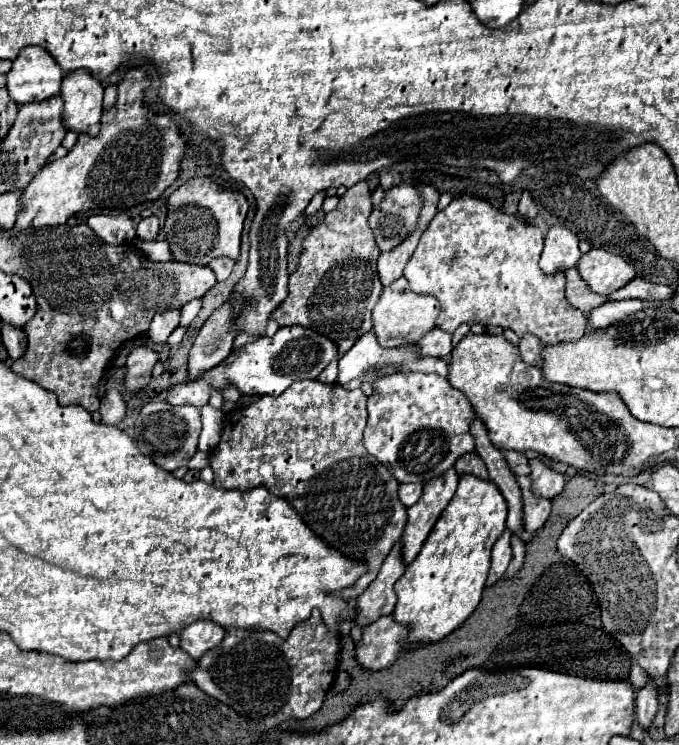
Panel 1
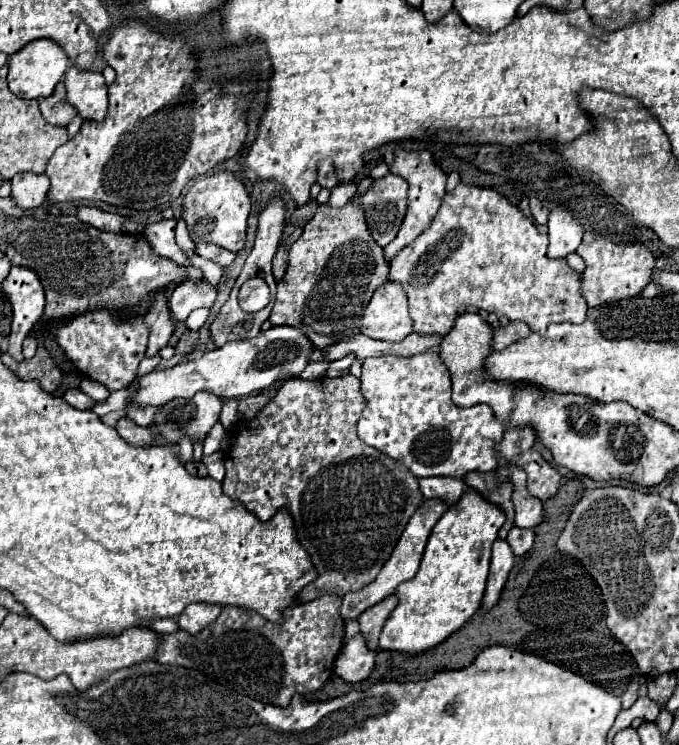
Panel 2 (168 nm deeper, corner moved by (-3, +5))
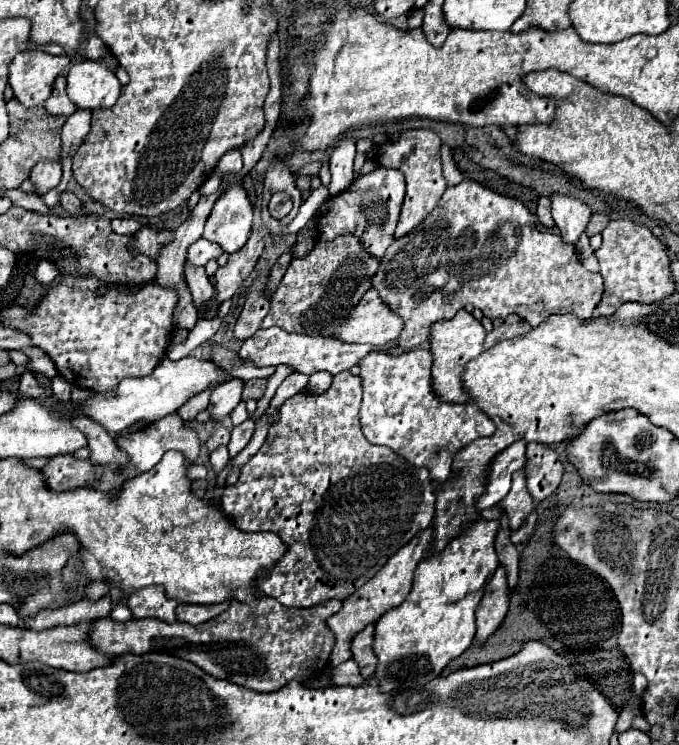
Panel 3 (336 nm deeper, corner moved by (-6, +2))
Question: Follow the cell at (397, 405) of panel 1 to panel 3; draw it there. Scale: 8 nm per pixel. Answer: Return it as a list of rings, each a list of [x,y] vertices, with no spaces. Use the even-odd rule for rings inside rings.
[[[412,349],[406,351],[400,357],[388,357],[386,353],[370,353],[360,361],[360,377],[364,387],[364,399],[360,409],[360,423],[364,437],[374,445],[390,447],[396,455],[404,457],[408,463],[416,467],[426,467],[430,471],[430,481],[444,483],[452,471],[454,471],[454,457],[460,449],[464,449],[468,443],[490,437],[496,431],[496,425],[486,417],[478,405],[454,405],[444,403],[432,387],[432,353],[428,349]]]

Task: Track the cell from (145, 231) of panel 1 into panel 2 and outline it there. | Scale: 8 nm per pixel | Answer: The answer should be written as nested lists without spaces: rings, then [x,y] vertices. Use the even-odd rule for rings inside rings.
[[[161,220],[157,224],[149,224],[143,232],[143,236],[147,238],[147,242],[151,244],[151,248],[173,260],[177,266],[191,266],[191,260],[187,258],[187,254],[177,246],[175,242],[175,226],[177,226],[177,220]]]

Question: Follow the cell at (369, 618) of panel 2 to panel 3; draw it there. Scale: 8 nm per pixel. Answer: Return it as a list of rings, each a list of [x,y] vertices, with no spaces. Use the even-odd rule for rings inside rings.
[[[374,623],[366,625],[366,629],[362,629],[362,633],[358,633],[352,641],[352,657],[360,667],[360,673],[364,679],[368,679],[374,669],[376,669],[376,653],[372,651],[372,641],[374,641]]]

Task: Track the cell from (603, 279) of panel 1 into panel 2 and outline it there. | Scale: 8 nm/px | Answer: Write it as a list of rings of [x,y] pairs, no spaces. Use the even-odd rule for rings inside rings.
[[[595,238],[591,244],[581,244],[577,254],[585,260],[587,268],[583,272],[583,298],[589,308],[601,306],[605,302],[615,302],[623,298],[635,298],[649,284],[655,270],[655,256],[643,244],[619,246],[607,238]]]

